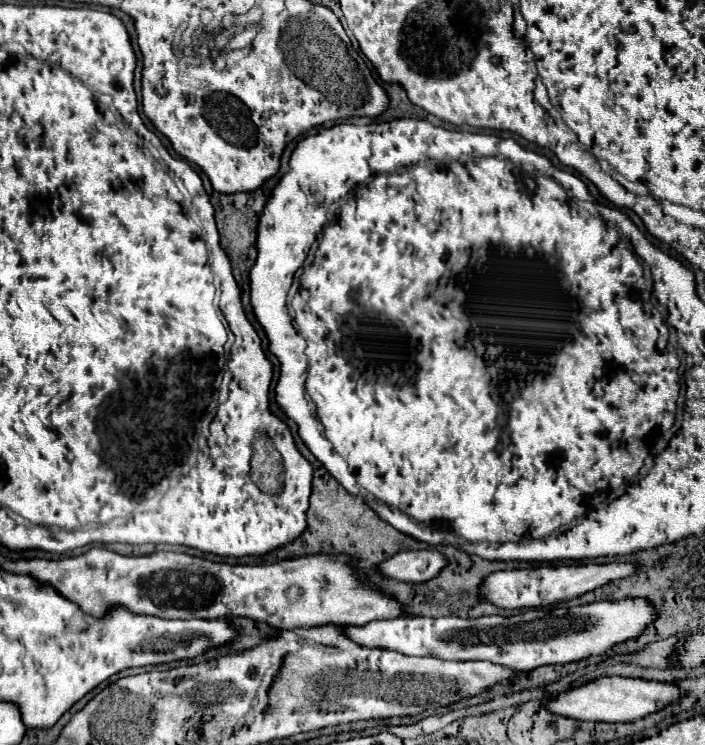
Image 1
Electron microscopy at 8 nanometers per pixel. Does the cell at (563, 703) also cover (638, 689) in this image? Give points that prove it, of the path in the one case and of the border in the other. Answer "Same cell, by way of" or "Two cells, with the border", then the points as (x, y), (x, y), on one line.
Same cell, by way of (625, 703)

